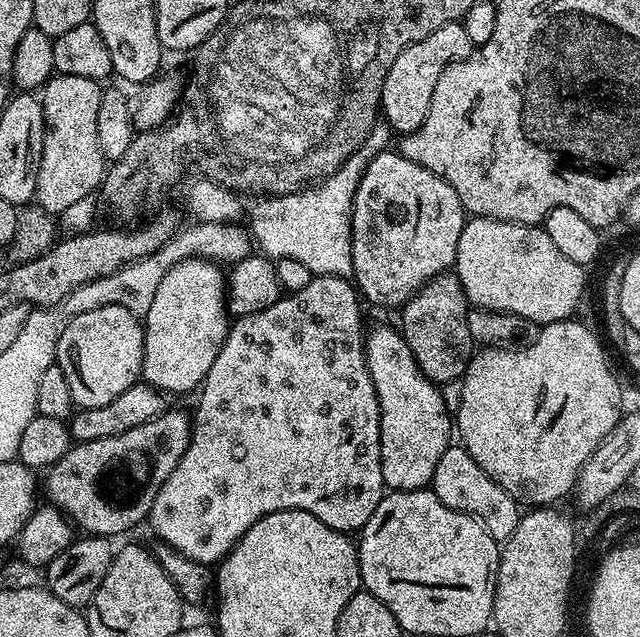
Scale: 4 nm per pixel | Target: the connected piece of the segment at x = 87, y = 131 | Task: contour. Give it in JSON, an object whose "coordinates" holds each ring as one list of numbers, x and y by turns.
{"coordinates":[[55,73,40,91,46,135,40,156,40,172,36,172,34,198,37,205,51,216,60,216,68,208,72,208,72,204,91,197,101,187,103,177,107,173,108,163,102,157,100,139,96,133,96,115,100,112,100,96,103,89,102,82,88,80,88,76,68,76]]}

